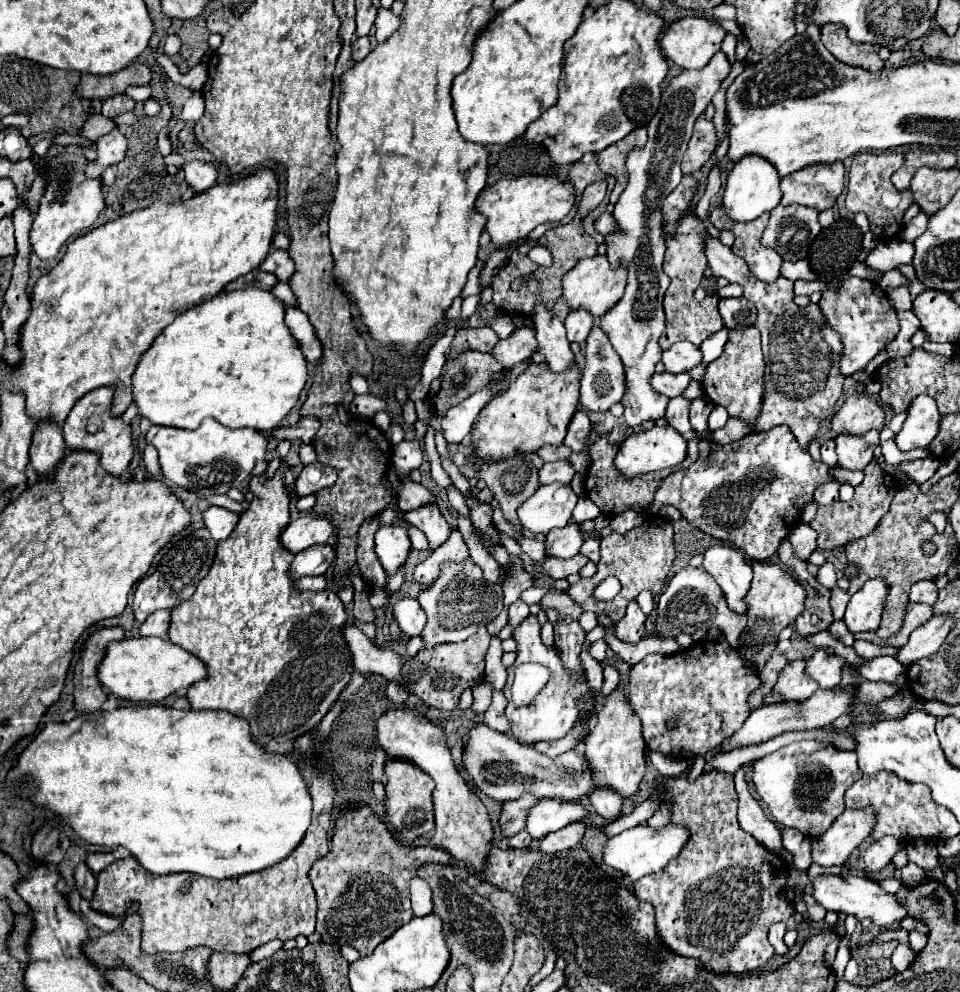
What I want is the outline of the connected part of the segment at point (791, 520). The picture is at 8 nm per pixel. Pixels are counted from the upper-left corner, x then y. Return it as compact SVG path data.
M786 426L752 432L734 444L698 438L696 462L660 482L648 512L658 514L662 506L670 504L698 530L732 542L752 560L768 560L776 554L780 540L798 524L802 496L804 504L810 502L814 490L830 480L830 468L824 462L814 462Z

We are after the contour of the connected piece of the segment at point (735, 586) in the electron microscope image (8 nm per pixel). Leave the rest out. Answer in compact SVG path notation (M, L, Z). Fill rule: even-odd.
M716 544L704 552L702 566L708 574L716 578L730 608L738 614L744 614L746 612L744 594L746 588L750 588L752 580L752 568L746 562L744 552L726 544Z

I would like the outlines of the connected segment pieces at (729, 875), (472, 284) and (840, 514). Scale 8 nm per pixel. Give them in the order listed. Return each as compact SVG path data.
M710 770L694 782L666 778L662 784L664 794L660 806L670 806L670 824L682 824L690 832L690 840L664 870L634 882L634 896L654 906L656 934L672 954L696 958L706 970L716 974L750 974L762 968L774 956L774 948L768 942L770 926L786 922L794 914L792 904L782 896L788 866L782 864L778 854L768 852L752 834L740 828L736 820L738 798L734 792L734 774Z
M478 259L476 266L469 272L467 282L462 291L462 295L479 295L481 289L479 286L479 275L484 265L484 261Z
M874 460L866 466L864 470L864 480L862 484L856 486L854 498L850 502L838 502L832 506L818 506L816 518L810 522L810 526L818 532L818 548L820 550L834 550L840 546L846 546L848 542L860 540L868 536L880 522L880 518L888 512L890 502L894 494L898 492L898 482L894 476L886 474Z

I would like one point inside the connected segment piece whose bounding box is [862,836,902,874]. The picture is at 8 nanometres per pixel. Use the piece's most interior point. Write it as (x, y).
(880, 853)

